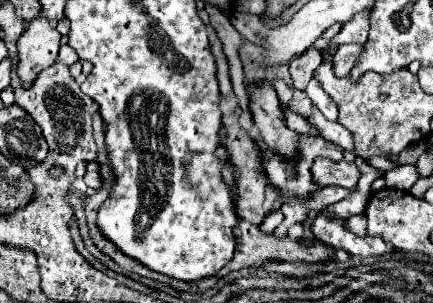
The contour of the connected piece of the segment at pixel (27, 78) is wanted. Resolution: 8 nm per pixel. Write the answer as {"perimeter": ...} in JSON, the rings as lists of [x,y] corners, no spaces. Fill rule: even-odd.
{"perimeter":[[[38,16],[30,22],[28,30],[18,40],[18,66],[16,74],[22,82],[22,88],[30,88],[36,76],[52,66],[60,48],[60,34],[50,20]]]}

